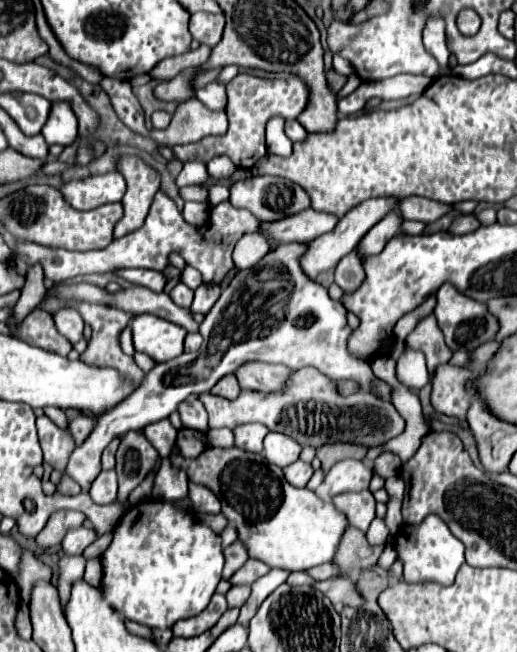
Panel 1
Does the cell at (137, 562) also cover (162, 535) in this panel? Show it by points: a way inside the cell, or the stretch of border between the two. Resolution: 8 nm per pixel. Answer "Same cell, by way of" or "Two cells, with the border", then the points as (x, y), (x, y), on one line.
Same cell, by way of (153, 549)

